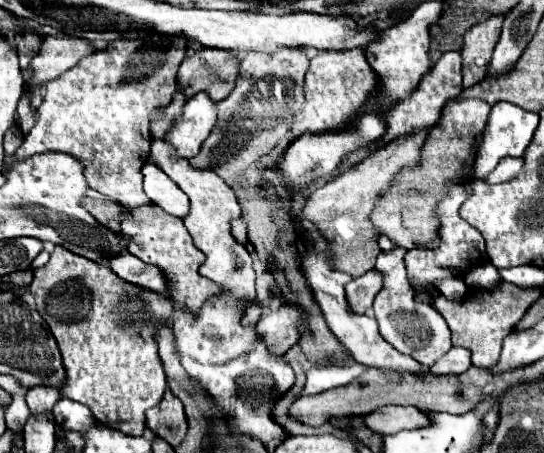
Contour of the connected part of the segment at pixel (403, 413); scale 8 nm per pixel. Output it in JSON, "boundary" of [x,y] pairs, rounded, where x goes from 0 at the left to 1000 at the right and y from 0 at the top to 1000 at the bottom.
{"boundary":[[[706,896],[699,905],[673,914],[669,932],[691,958],[713,962],[735,949],[779,945],[787,940],[787,918],[776,905],[757,901],[757,896]]]}

